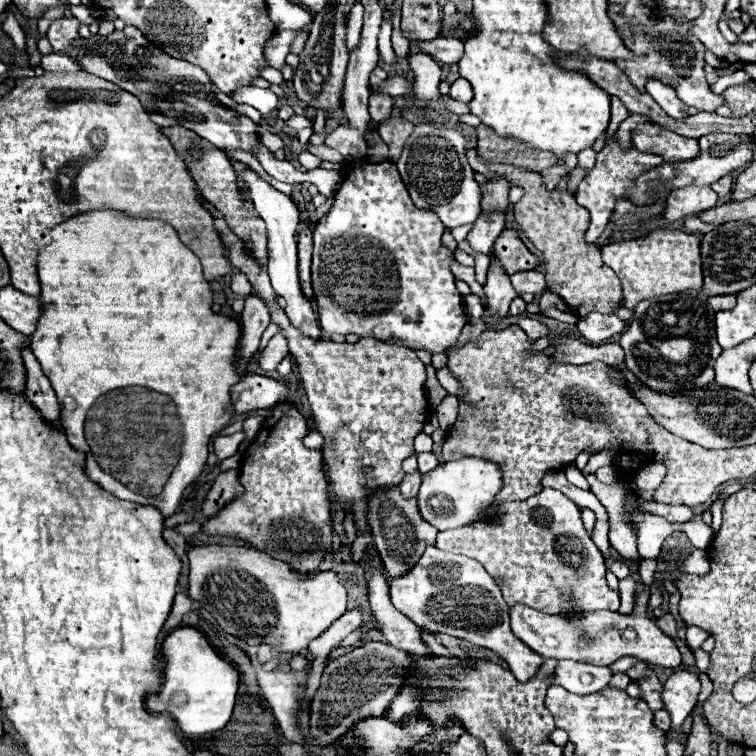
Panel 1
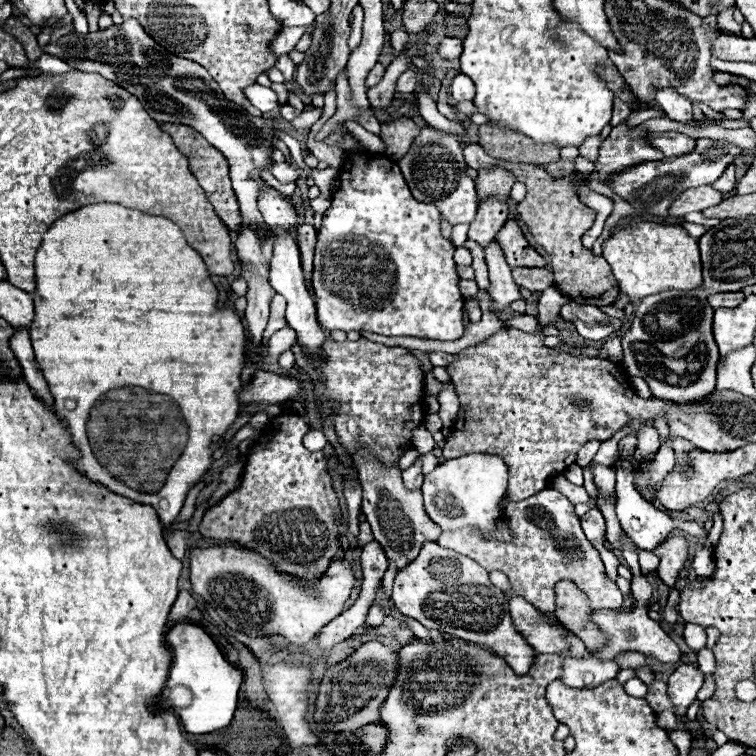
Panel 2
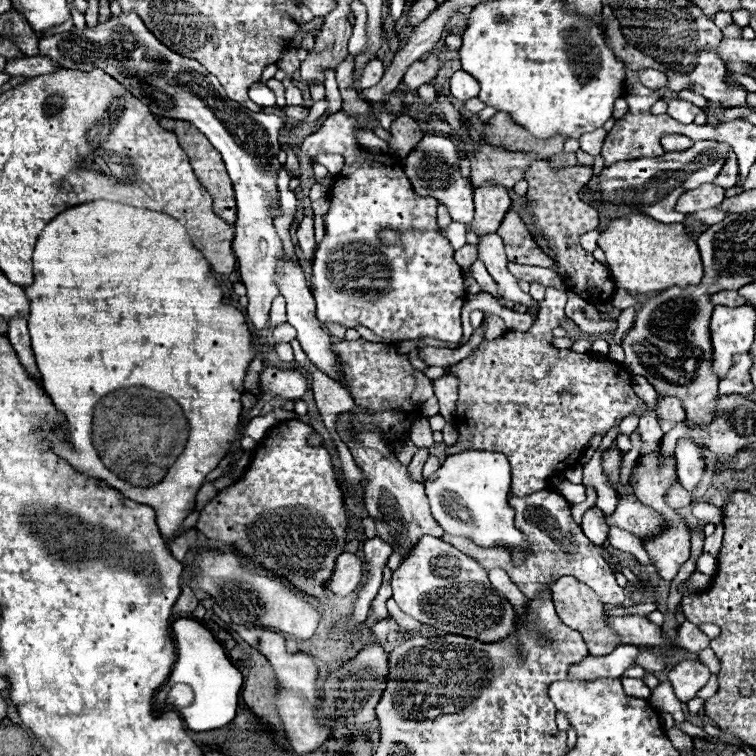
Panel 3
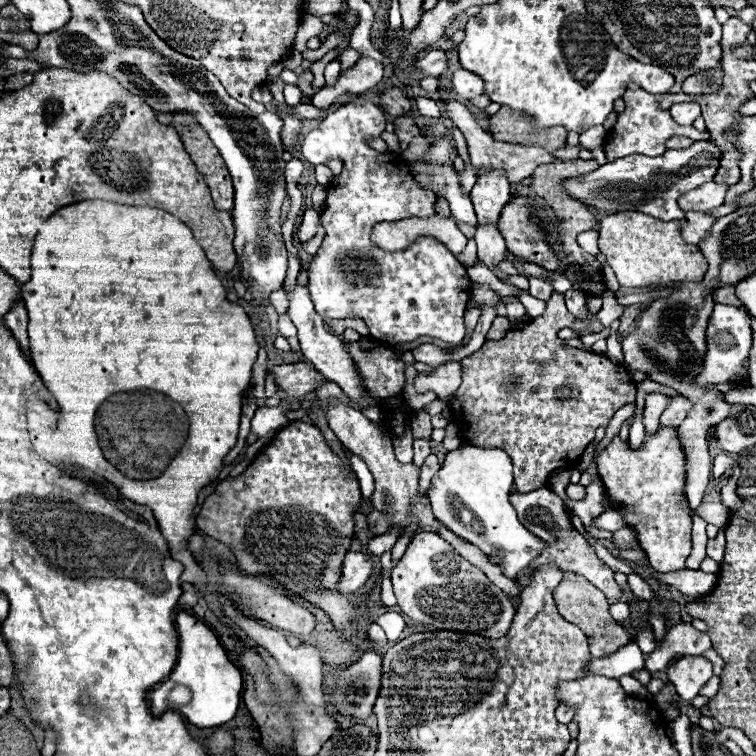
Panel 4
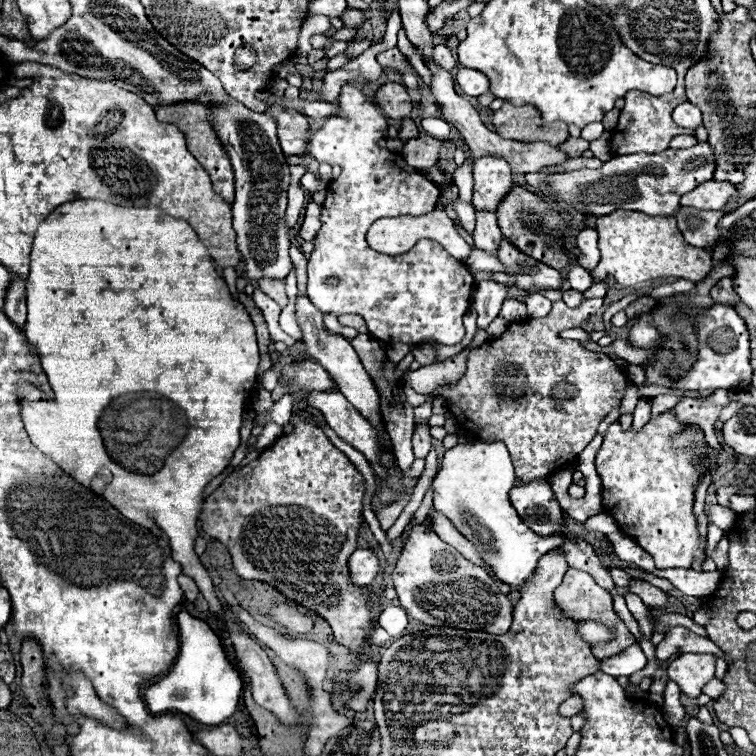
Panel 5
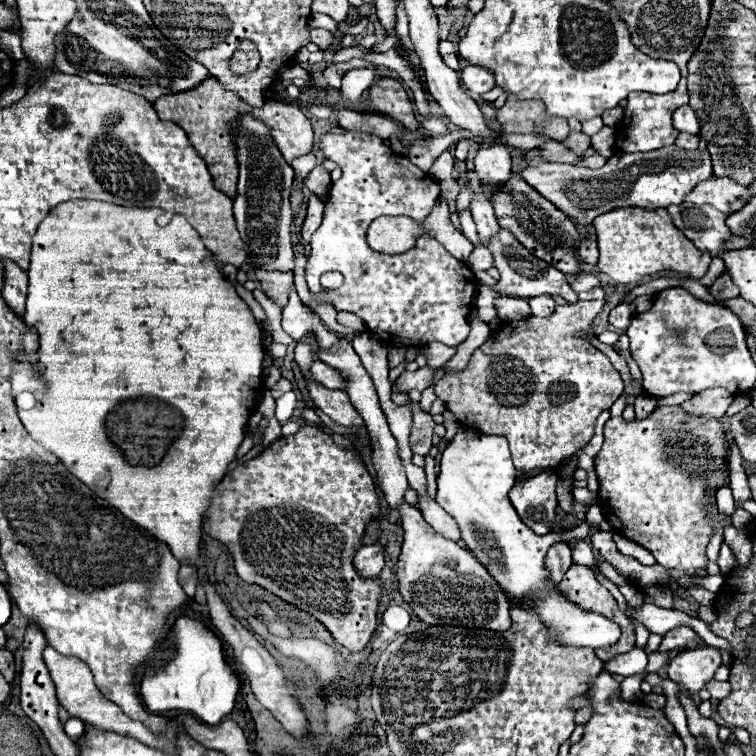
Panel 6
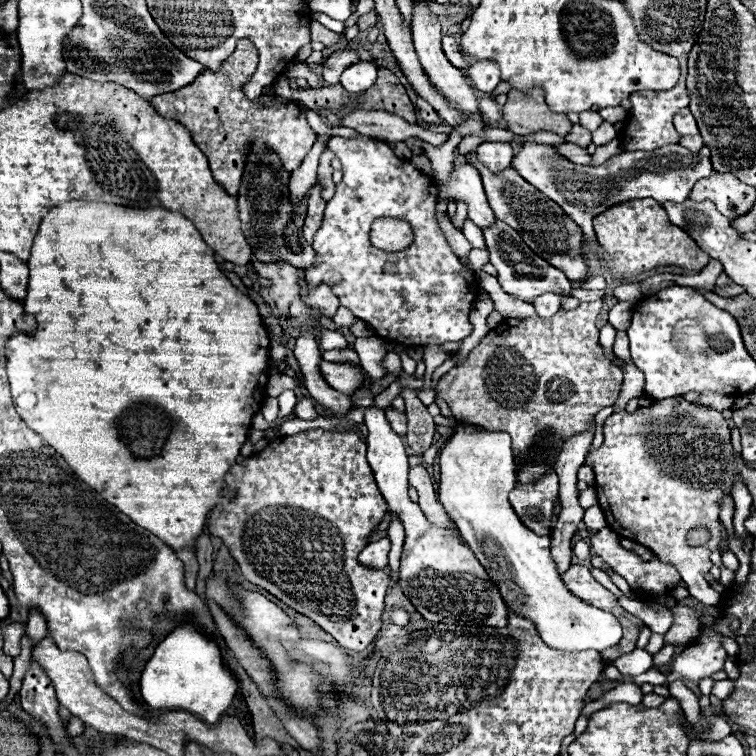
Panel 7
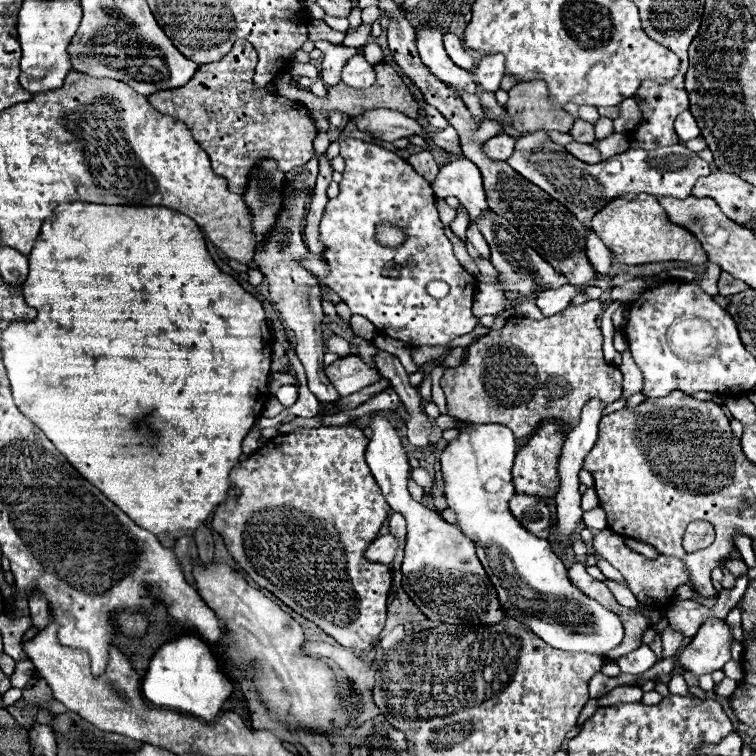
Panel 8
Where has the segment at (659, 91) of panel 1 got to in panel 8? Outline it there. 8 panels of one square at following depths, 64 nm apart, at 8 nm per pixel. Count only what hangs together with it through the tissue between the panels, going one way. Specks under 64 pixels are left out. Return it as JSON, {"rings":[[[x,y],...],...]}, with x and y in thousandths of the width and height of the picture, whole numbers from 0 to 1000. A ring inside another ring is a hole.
{"rings":[[[905,146],[905,148],[894,156],[894,177],[899,180],[902,188],[926,180],[926,169],[921,167],[921,159],[918,159],[918,153],[915,153],[910,146]]]}

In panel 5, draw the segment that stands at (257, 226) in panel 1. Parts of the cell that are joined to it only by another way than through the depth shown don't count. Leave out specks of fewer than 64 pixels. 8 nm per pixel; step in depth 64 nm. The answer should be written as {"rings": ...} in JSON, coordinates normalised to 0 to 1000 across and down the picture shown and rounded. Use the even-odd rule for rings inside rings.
{"rings":[[[235,135],[235,138],[222,138],[222,140],[209,140],[206,153],[209,153],[212,161],[230,164],[230,167],[235,167],[241,172],[254,204],[259,206],[259,212],[278,230],[283,254],[288,254],[299,267],[307,267],[310,265],[310,222],[307,222],[307,214],[304,214],[296,193],[286,183],[286,175],[283,175],[283,169],[278,164],[275,140],[265,138],[265,135]]]}

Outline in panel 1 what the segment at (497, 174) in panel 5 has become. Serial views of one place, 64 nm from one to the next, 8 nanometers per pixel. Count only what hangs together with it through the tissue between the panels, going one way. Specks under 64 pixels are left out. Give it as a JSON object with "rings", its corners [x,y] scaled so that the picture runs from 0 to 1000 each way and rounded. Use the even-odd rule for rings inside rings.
{"rings":[[[656,278],[648,283],[635,283],[627,294],[627,302],[619,307],[619,320],[630,333],[646,336],[653,325],[653,317],[661,312],[669,296],[669,283]]]}

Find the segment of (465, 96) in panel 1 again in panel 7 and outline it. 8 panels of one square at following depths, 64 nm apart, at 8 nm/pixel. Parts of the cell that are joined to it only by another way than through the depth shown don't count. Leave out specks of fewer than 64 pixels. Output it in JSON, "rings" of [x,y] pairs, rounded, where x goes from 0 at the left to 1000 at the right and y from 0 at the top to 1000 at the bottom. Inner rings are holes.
{"rings":[[[632,79],[622,93],[616,93],[616,101],[622,101],[622,108],[627,108],[627,116],[648,124],[661,108],[661,87],[653,79]]]}

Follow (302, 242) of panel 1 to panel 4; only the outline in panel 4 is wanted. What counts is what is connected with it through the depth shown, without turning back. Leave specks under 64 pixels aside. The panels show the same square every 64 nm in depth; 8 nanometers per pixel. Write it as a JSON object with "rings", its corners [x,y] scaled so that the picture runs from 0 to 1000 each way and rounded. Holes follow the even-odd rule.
{"rings":[[[407,275],[399,286],[399,296],[394,302],[394,315],[399,320],[407,320],[410,315],[415,315],[418,307],[421,307],[421,280],[415,275]]]}

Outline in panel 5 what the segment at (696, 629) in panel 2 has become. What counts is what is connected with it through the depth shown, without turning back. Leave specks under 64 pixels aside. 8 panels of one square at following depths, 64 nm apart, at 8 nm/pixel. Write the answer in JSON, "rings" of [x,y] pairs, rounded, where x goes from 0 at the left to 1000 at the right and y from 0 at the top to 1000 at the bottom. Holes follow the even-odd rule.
{"rings":[[[894,828],[886,831],[878,841],[878,847],[870,852],[870,862],[868,870],[873,878],[878,878],[889,865],[923,865],[923,862],[934,862],[934,865],[944,865],[950,869],[958,870],[958,864],[944,849],[939,849],[937,844],[929,844],[918,836],[913,836],[910,831]]]}

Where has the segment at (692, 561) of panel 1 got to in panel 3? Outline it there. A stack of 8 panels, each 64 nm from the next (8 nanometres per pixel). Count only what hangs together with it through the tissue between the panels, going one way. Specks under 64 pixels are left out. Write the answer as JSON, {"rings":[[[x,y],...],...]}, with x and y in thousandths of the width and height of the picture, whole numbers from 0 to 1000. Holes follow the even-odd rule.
{"rings":[[[929,733],[926,741],[923,741],[921,754],[929,757],[929,759],[937,759],[937,762],[944,762],[947,759],[947,749],[950,749],[950,741],[947,738],[942,738],[939,733]]]}

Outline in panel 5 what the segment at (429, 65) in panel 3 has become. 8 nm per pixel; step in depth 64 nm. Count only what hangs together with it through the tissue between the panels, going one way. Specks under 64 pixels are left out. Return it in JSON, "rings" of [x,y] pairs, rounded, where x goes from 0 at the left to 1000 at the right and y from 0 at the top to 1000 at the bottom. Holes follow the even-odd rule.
{"rings":[[[582,58],[574,63],[574,82],[579,82],[585,90],[595,93],[595,95],[603,95],[603,77],[598,74],[595,63],[590,58]]]}

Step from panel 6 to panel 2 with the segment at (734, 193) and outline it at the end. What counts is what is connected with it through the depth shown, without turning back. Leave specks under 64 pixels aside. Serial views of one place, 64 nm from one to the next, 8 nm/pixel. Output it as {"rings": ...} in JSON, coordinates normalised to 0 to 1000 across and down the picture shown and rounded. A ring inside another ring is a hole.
{"rings":[[[942,246],[913,249],[913,251],[902,254],[902,259],[897,259],[897,265],[892,265],[892,270],[886,272],[886,283],[889,286],[907,286],[913,280],[929,280],[939,272],[952,270],[955,262],[958,259],[950,251],[944,251]]]}

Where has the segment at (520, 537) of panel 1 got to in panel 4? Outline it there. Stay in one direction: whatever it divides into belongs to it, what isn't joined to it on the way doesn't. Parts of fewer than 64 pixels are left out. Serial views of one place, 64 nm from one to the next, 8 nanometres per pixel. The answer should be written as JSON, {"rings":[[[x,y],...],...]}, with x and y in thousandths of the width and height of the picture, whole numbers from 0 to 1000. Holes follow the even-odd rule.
{"rings":[[[722,643],[706,648],[706,651],[696,651],[696,653],[688,653],[688,651],[680,651],[675,653],[675,664],[677,669],[683,672],[685,677],[685,688],[701,701],[706,704],[712,712],[722,714],[728,722],[722,725],[722,730],[706,741],[701,757],[693,757],[688,765],[685,765],[685,772],[688,775],[696,775],[704,757],[717,749],[717,746],[735,746],[743,751],[743,757],[765,757],[770,762],[775,762],[788,778],[794,778],[804,794],[820,794],[820,775],[812,770],[812,757],[786,733],[786,725],[778,720],[778,714],[759,701],[757,690],[754,690],[754,680],[751,675],[746,672],[743,661]]]}

